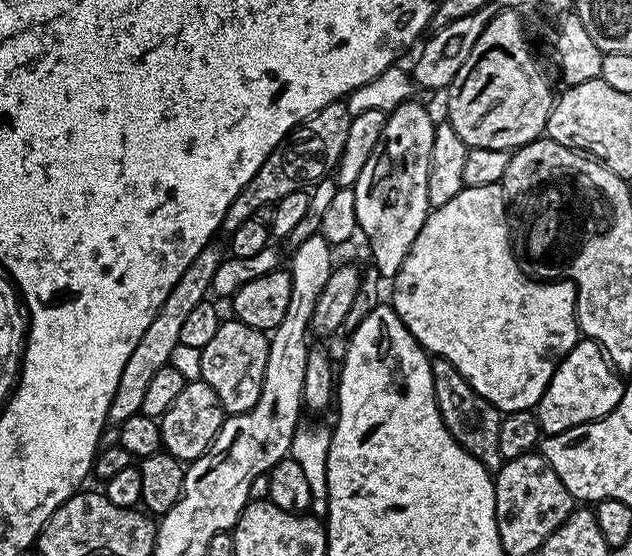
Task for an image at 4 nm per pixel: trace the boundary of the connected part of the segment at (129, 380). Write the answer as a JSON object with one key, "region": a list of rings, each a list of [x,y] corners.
{"region":[[[210,245],[197,254],[195,261],[191,261],[187,269],[183,269],[183,277],[175,281],[175,289],[167,293],[167,301],[163,301],[163,305],[159,305],[159,313],[155,313],[155,321],[147,325],[147,333],[139,337],[139,345],[135,345],[131,357],[127,357],[127,365],[123,365],[119,385],[115,385],[115,397],[111,397],[109,406],[110,424],[120,425],[133,415],[141,414],[143,396],[147,394],[155,373],[159,373],[159,369],[170,366],[169,358],[179,343],[179,333],[185,318],[195,310],[195,305],[206,302],[207,296],[212,292],[215,269],[219,269],[222,258],[223,252],[216,245]]]}

